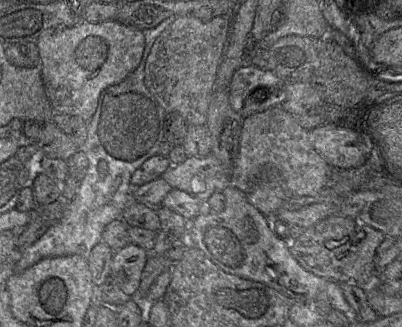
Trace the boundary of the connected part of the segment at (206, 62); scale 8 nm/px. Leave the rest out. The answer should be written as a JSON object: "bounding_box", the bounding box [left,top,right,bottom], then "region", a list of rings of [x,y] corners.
{"bounding_box":[144,16,230,125],"region":[[[190,16],[176,17],[158,36],[145,62],[144,83],[167,111],[178,112],[188,125],[205,125],[217,69],[230,30],[229,16],[203,21]]]}

